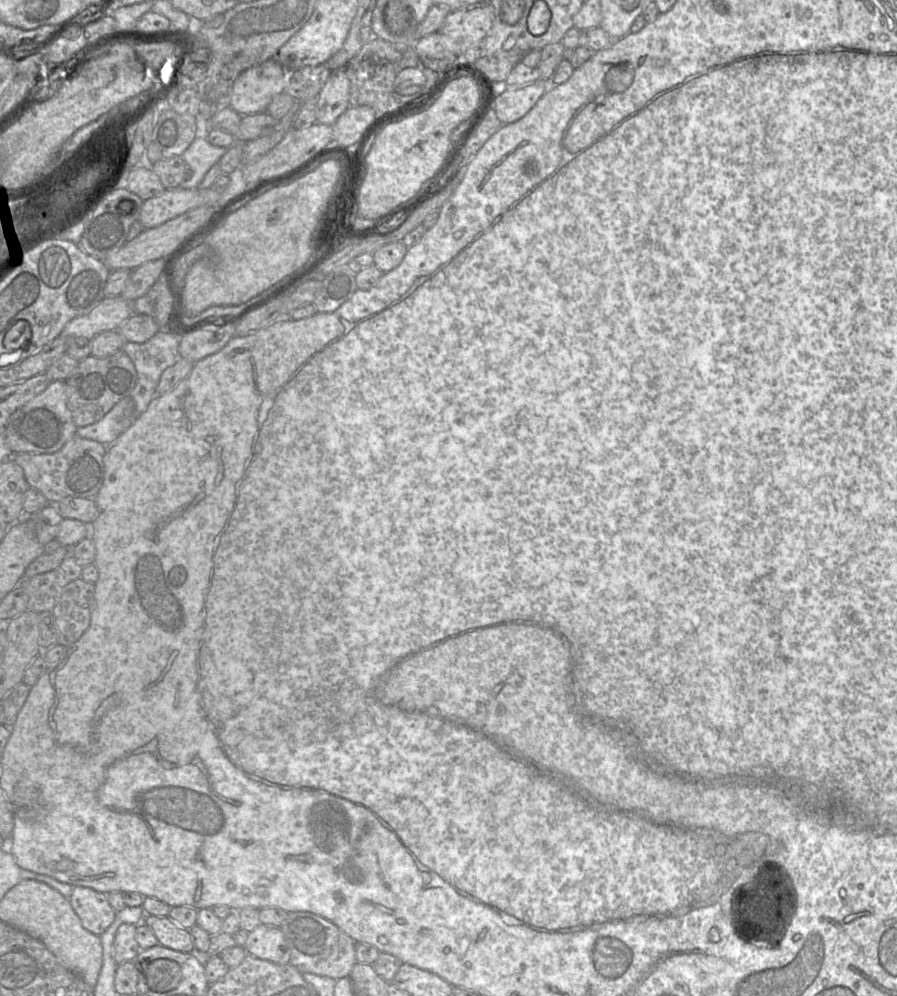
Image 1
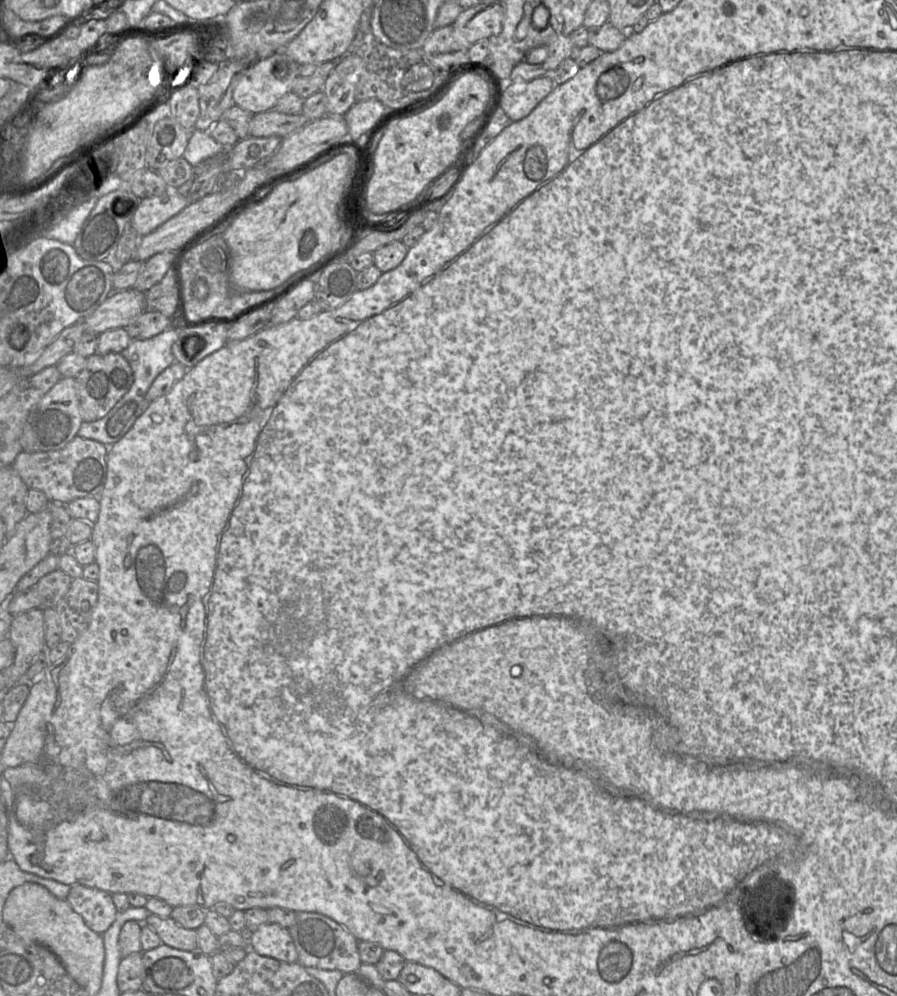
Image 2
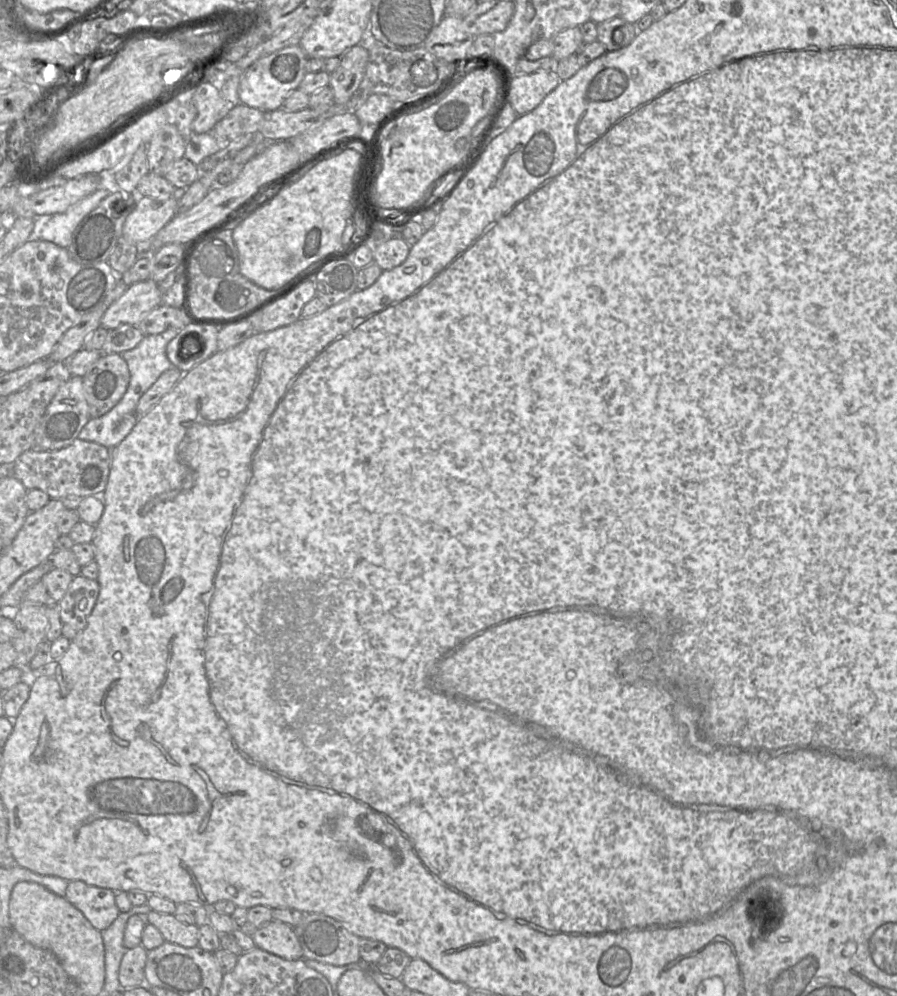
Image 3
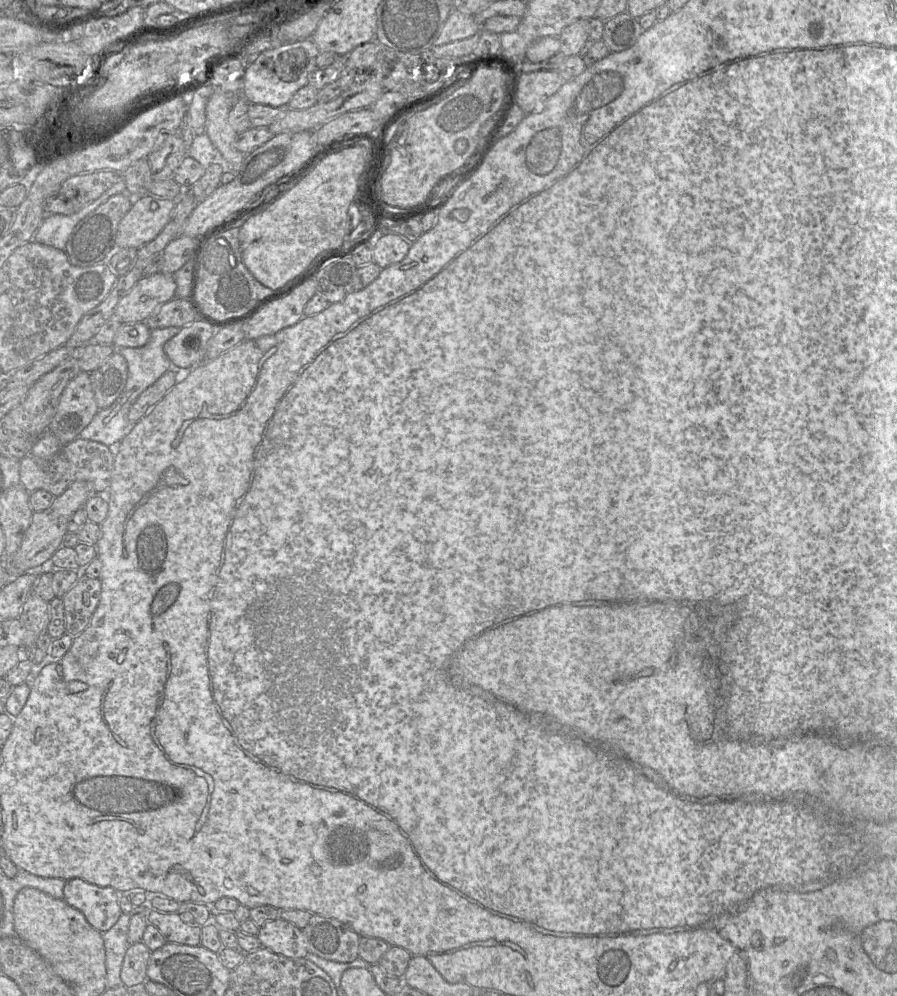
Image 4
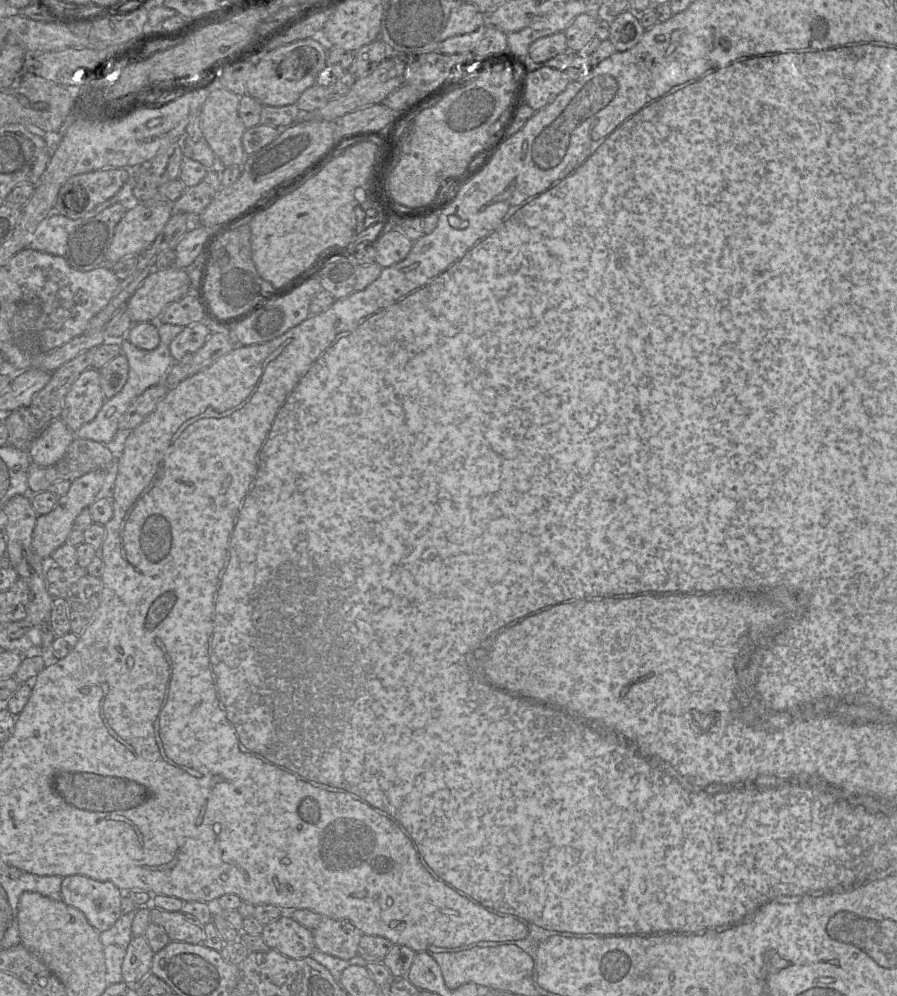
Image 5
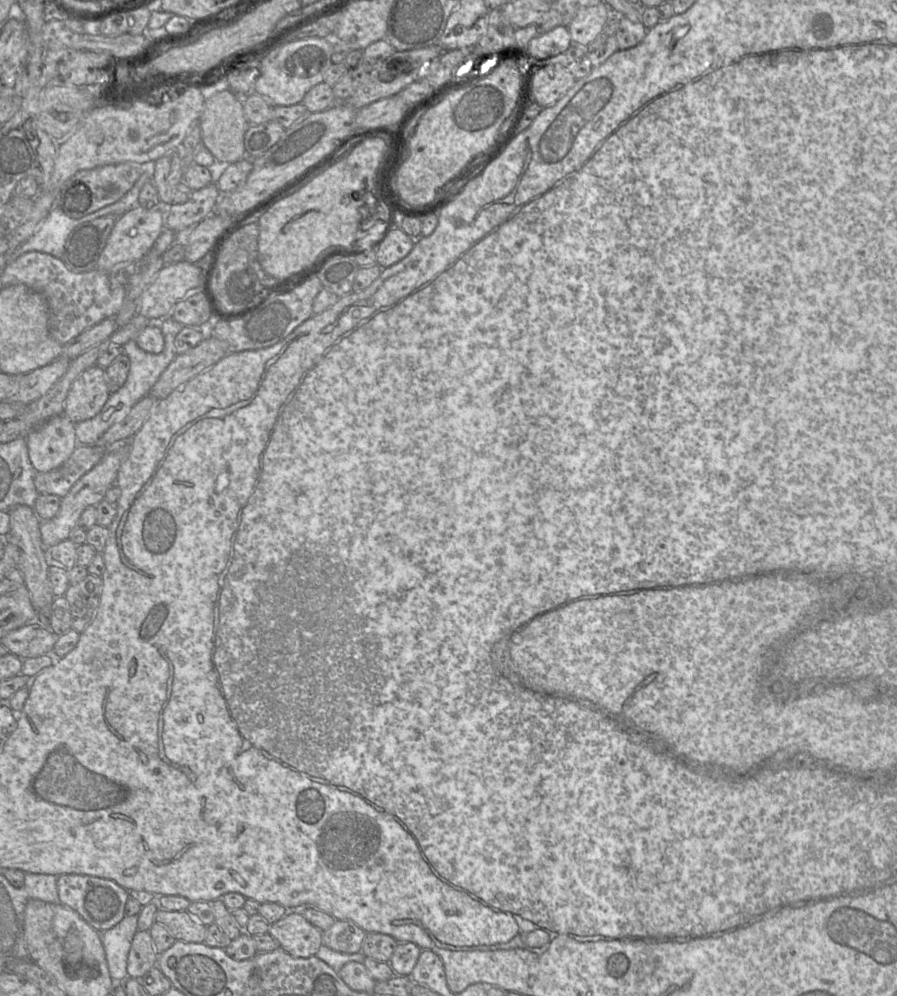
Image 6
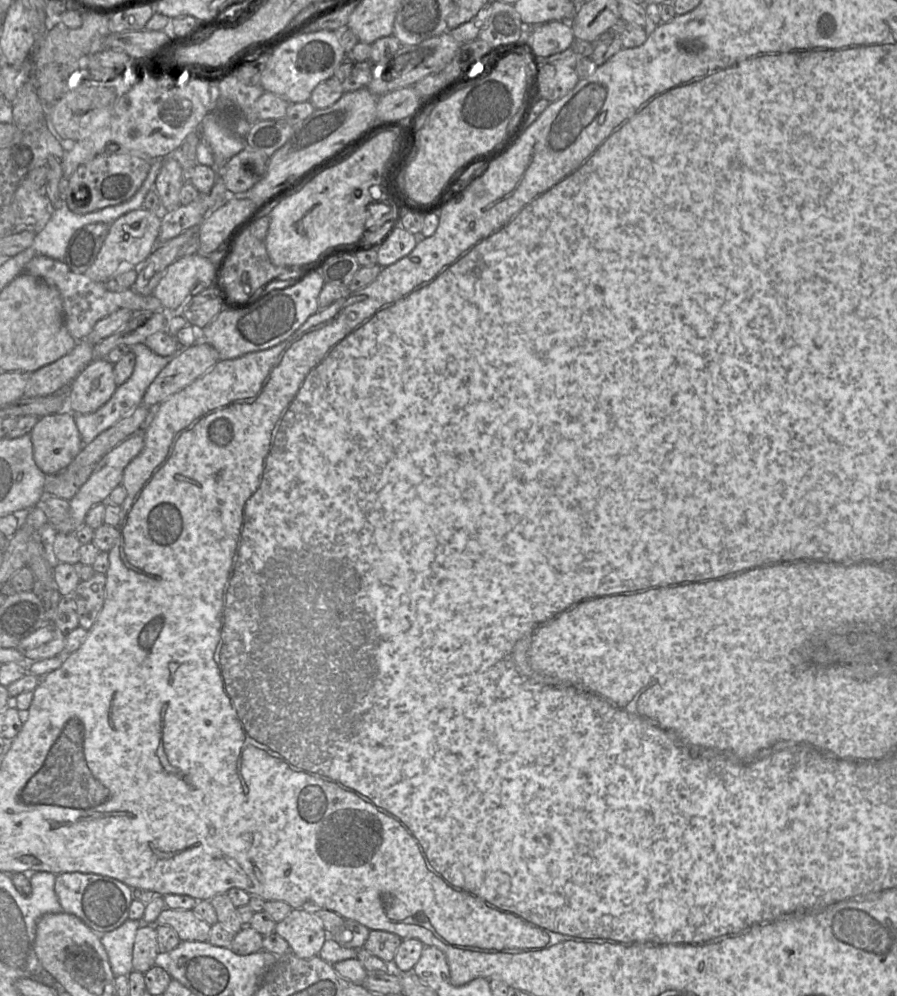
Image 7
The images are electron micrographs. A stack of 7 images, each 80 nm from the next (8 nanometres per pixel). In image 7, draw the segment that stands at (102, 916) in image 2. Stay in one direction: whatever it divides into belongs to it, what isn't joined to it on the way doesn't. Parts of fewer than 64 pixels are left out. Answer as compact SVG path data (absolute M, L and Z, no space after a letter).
M69 872L56 876L55 893L63 912L80 918L97 934L101 935L120 927L129 919L133 890L125 883L99 874Z

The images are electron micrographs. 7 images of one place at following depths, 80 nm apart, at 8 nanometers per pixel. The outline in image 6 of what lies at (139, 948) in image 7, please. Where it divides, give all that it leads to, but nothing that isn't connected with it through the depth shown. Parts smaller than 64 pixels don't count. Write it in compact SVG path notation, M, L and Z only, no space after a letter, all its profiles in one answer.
M138 930L128 955L128 977L141 979L157 965L157 959L158 954L150 932Z

